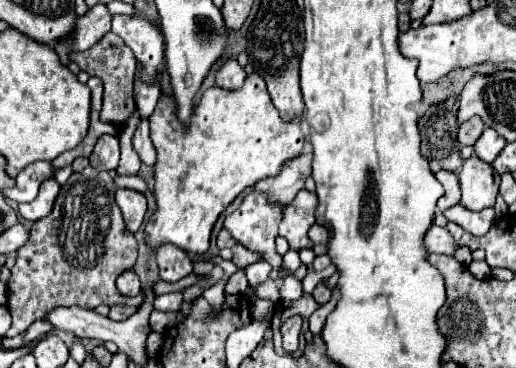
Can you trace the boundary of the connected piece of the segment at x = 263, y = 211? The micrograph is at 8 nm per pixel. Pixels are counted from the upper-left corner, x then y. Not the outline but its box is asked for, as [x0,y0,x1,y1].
[224,192,288,280]

